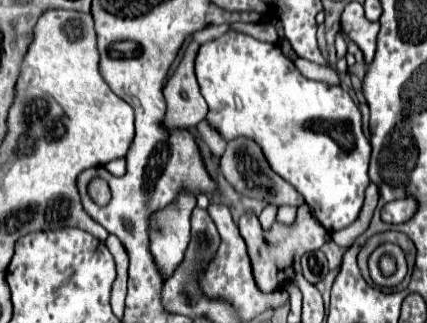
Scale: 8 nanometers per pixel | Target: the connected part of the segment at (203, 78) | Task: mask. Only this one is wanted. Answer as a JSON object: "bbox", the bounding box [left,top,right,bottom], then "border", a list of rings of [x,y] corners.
{"bbox":[196,29,372,233],"border":[[[232,29],[200,47],[196,55],[196,79],[208,103],[208,125],[224,141],[238,137],[252,139],[262,149],[270,169],[290,185],[296,185],[296,191],[304,197],[312,215],[328,233],[348,227],[358,217],[364,201],[364,189],[370,183],[366,169],[372,149],[362,133],[360,111],[342,87],[306,79],[282,53],[280,45],[260,43],[254,37]]]}

